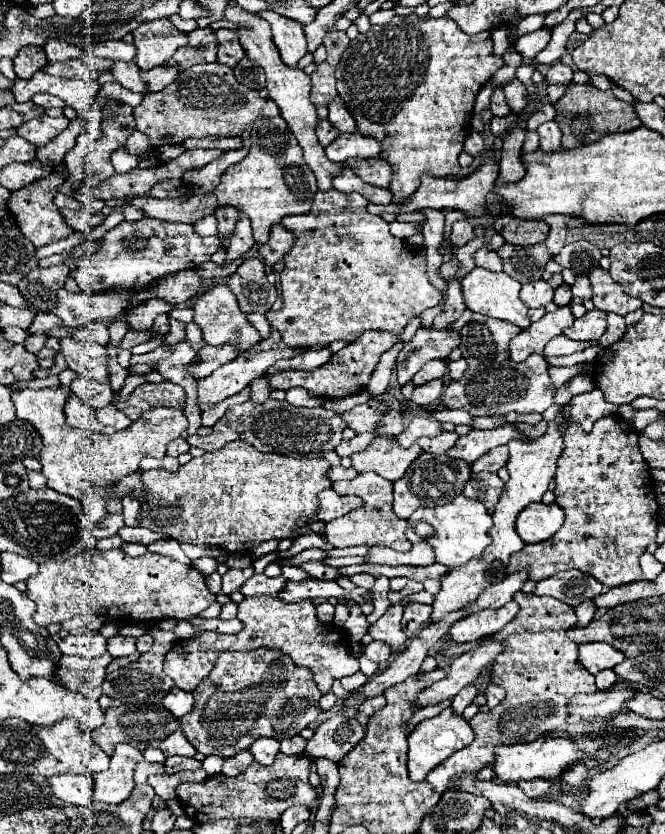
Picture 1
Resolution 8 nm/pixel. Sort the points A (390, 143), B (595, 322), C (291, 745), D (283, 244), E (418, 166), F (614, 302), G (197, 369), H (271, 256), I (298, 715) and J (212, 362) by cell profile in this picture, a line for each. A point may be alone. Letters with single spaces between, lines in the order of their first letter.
A E
B
C
D H
F
G J
I

